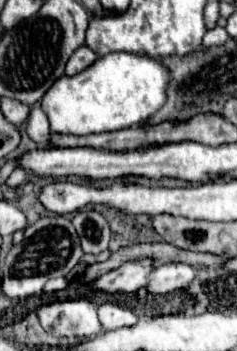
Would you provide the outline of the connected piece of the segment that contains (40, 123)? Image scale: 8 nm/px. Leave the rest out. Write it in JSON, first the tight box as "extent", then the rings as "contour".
{"extent":[28,104,50,146],"contour":[[[38,104],[32,106],[30,110],[30,118],[28,118],[28,136],[38,144],[38,146],[48,146],[50,144],[50,126],[46,120],[46,114],[42,112],[42,108]]]}

